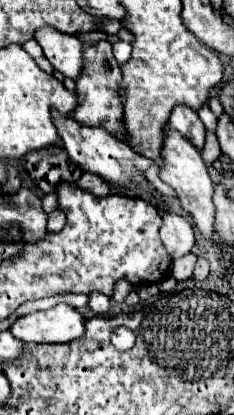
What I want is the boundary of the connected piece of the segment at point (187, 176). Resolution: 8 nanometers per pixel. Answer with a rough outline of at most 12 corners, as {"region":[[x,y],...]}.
{"region":[[165,129],[159,177],[205,239],[215,235],[215,183],[201,153]]}

